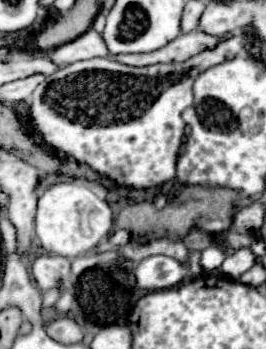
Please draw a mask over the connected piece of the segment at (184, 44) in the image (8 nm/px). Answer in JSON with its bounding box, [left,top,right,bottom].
[116,31,232,67]

